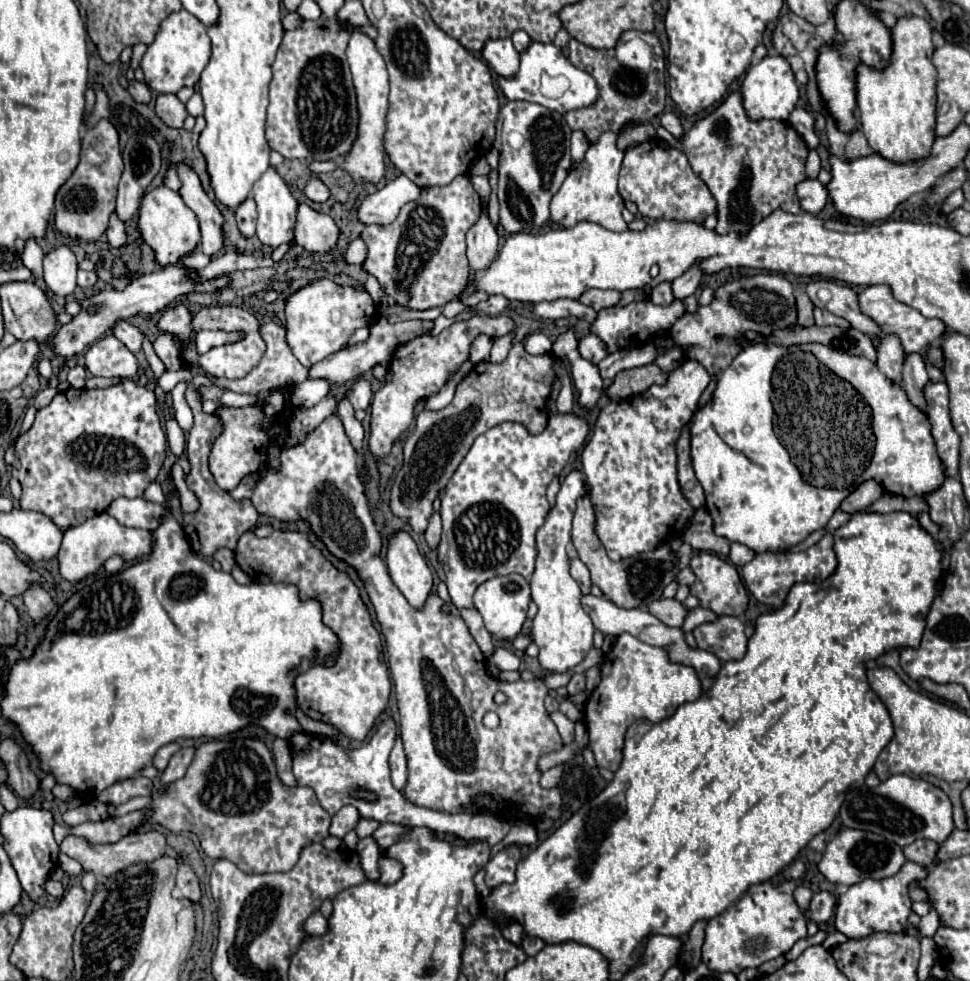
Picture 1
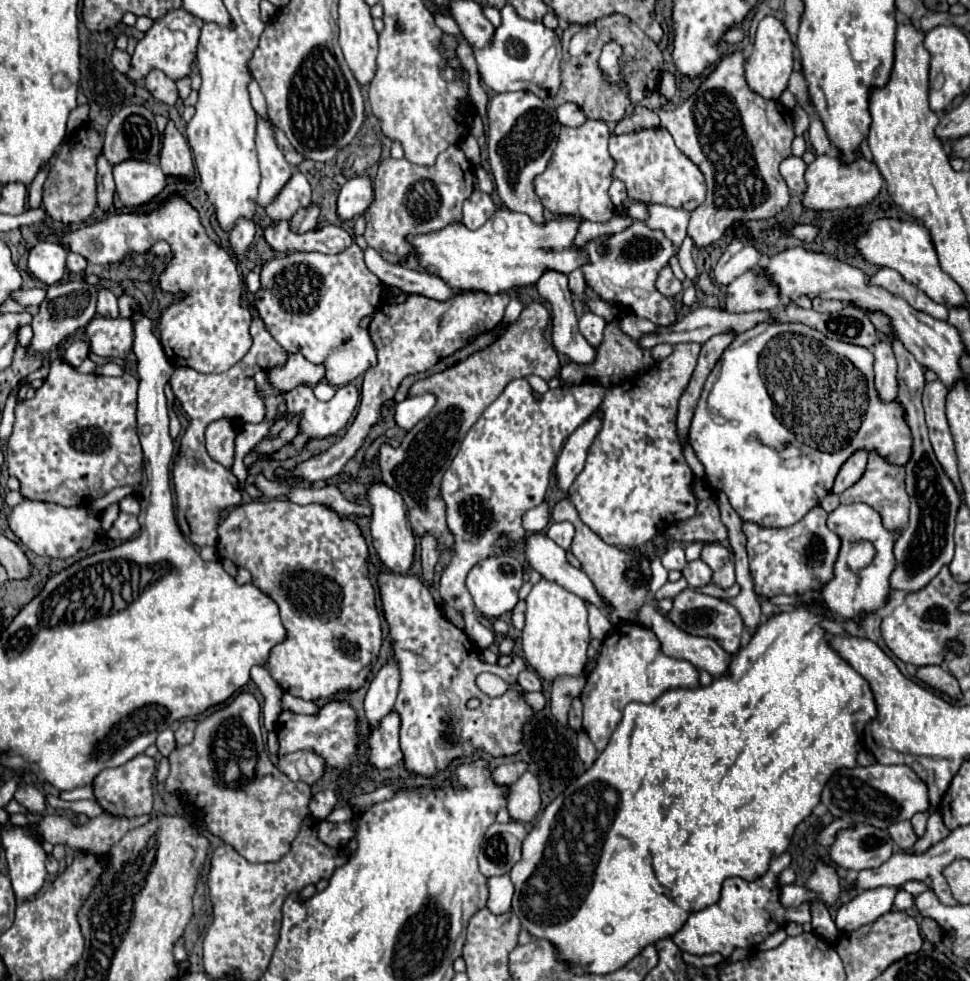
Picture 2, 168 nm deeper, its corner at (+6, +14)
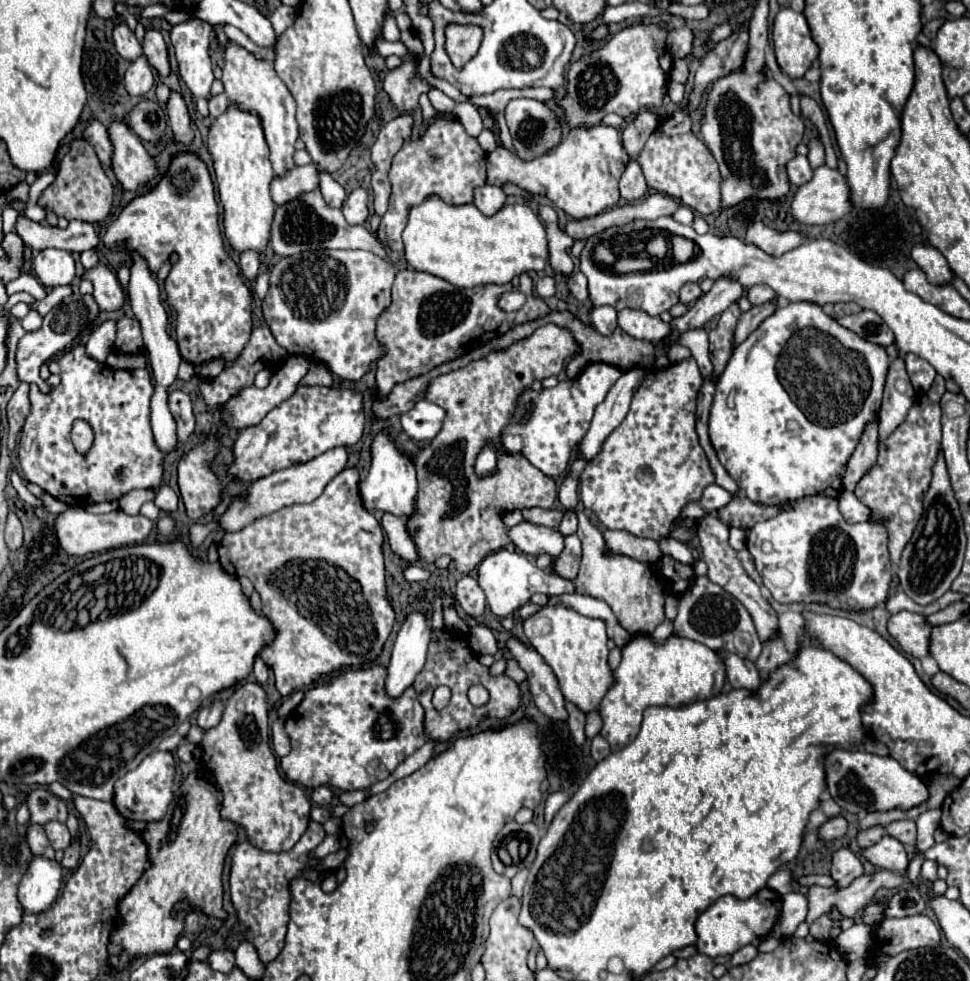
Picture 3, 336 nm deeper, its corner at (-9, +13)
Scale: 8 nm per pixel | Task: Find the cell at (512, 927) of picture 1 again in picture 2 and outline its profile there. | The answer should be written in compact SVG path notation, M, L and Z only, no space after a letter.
M508 874L488 878L488 904L486 906L492 914L500 916L500 914L510 912L512 894L514 894L514 886L512 886Z

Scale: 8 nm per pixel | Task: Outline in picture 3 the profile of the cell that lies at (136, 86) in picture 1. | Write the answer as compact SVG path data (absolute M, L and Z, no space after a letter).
M119 21L113 29L113 43L115 43L117 53L127 61L135 61L141 55L141 43L123 21Z

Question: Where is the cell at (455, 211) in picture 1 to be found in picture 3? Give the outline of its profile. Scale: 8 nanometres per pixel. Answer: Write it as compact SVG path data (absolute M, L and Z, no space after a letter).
M437 119L433 121L423 137L415 137L397 151L389 171L393 193L389 199L389 209L381 219L377 237L391 249L401 251L401 233L407 225L407 211L413 205L423 203L431 193L437 193L447 203L471 203L473 189L485 185L485 151L479 147L477 139L471 137L459 119Z

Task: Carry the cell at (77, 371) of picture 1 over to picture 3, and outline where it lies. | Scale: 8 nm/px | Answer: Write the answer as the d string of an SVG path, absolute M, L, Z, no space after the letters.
M107 319L103 321L89 337L87 341L87 355L91 355L95 361L103 363L105 357L111 353L113 343L115 343L115 333L117 333L117 321Z

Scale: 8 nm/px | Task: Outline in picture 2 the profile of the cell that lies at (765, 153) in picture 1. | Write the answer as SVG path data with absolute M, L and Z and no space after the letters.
M742 52L724 56L718 62L716 70L692 94L692 98L688 98L680 108L668 114L664 108L660 108L658 116L660 116L660 126L672 134L676 148L702 170L708 184L706 200L692 212L690 226L688 226L688 236L694 240L698 248L710 246L716 240L724 238L726 232L736 222L774 218L778 212L782 212L788 206L790 190L784 178L780 176L778 166L784 158L792 154L792 148L790 148L794 140L792 114L788 108L784 108L776 100L760 98L756 92L748 88L744 80L744 54Z

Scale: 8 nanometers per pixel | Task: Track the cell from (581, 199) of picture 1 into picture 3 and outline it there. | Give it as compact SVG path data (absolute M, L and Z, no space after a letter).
M595 125L589 129L573 129L557 147L553 147L551 151L547 151L531 161L525 161L499 145L495 151L491 151L487 155L487 183L497 185L497 187L515 183L517 187L523 187L533 195L547 197L549 201L553 201L559 209L563 209L573 219L585 219L585 217L595 217L595 215L611 209L619 201L619 177L625 171L627 163L629 163L629 155L623 149L619 131L613 127L607 127L607 125Z

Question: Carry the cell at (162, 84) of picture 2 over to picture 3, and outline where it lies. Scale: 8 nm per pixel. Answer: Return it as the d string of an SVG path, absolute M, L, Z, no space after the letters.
M147 29L141 47L147 61L157 69L161 77L165 77L169 73L169 57L167 57L167 45L163 41L163 35L157 29Z

